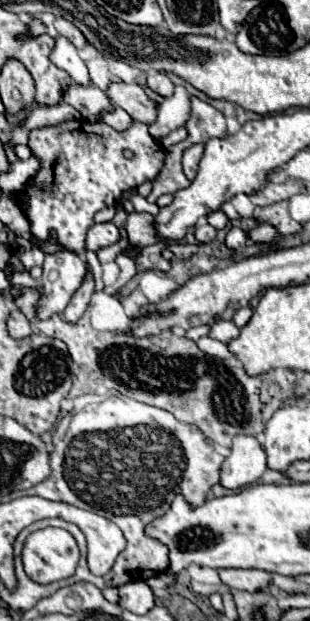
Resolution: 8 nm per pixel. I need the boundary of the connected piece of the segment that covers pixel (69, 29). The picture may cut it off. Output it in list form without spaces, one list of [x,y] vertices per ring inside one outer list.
[[[56,18],[56,20],[54,20],[54,28],[56,28],[56,32],[58,32],[60,36],[68,38],[76,48],[86,48],[86,46],[88,46],[88,44],[86,44],[86,38],[82,36],[82,32],[80,32],[72,22],[68,22],[68,20],[64,20],[64,18]]]

